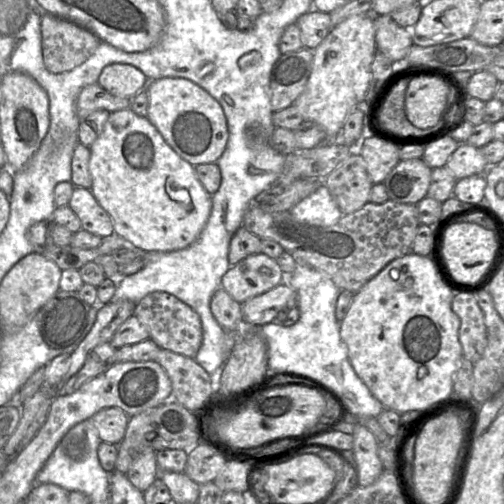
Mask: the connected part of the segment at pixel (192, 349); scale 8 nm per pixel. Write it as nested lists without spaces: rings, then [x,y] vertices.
[[[152,292],[136,304],[134,315],[150,332],[150,339],[162,349],[195,358],[203,340],[200,316],[189,305],[167,292]]]

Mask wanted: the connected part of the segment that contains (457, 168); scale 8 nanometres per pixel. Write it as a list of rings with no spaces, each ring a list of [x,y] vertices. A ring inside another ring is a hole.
[[[467,143],[459,144],[445,167],[448,168],[456,180],[473,175],[484,175],[489,168],[481,149]]]

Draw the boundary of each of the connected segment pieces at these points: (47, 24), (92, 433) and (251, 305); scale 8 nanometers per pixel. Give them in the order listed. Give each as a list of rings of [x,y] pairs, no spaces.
[[[50,13],[42,17],[40,27],[44,65],[52,73],[81,65],[101,42],[90,30]]]
[[[91,419],[76,424],[61,439],[38,472],[37,483],[52,483],[69,492],[82,492],[91,502],[110,500],[110,473],[102,467],[98,457],[101,442],[98,430]]]
[[[285,281],[242,304],[244,324],[246,326],[263,326],[275,322],[279,311],[292,306],[296,306],[296,292]]]

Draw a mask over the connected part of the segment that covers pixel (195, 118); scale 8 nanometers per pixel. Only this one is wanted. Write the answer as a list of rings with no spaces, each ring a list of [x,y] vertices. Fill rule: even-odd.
[[[165,77],[149,80],[144,90],[149,98],[147,118],[181,158],[194,167],[200,164],[216,163],[220,159],[229,139],[227,119],[219,102],[205,89],[185,78]]]

